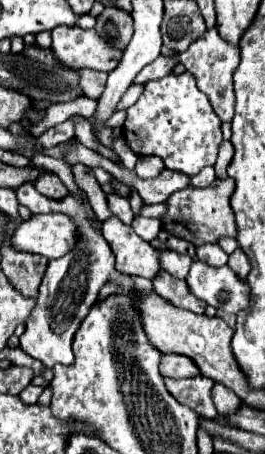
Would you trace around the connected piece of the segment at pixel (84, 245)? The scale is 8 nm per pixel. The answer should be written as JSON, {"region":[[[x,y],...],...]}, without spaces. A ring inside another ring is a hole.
{"region":[[[24,183],[16,191],[16,199],[20,205],[28,207],[34,215],[36,213],[66,213],[68,217],[74,219],[78,225],[78,235],[80,241],[76,249],[60,259],[52,259],[48,263],[48,269],[44,273],[44,279],[40,283],[40,293],[38,293],[38,303],[32,309],[30,317],[26,319],[26,331],[20,335],[20,349],[30,355],[32,359],[44,363],[44,367],[54,367],[56,363],[62,365],[72,365],[74,363],[74,353],[72,353],[72,335],[76,327],[84,321],[84,315],[88,315],[92,303],[98,297],[100,287],[110,279],[114,273],[114,255],[102,237],[98,229],[86,221],[86,213],[92,211],[90,205],[82,205],[76,197],[68,195],[62,201],[52,201],[38,193],[32,183]]]}

